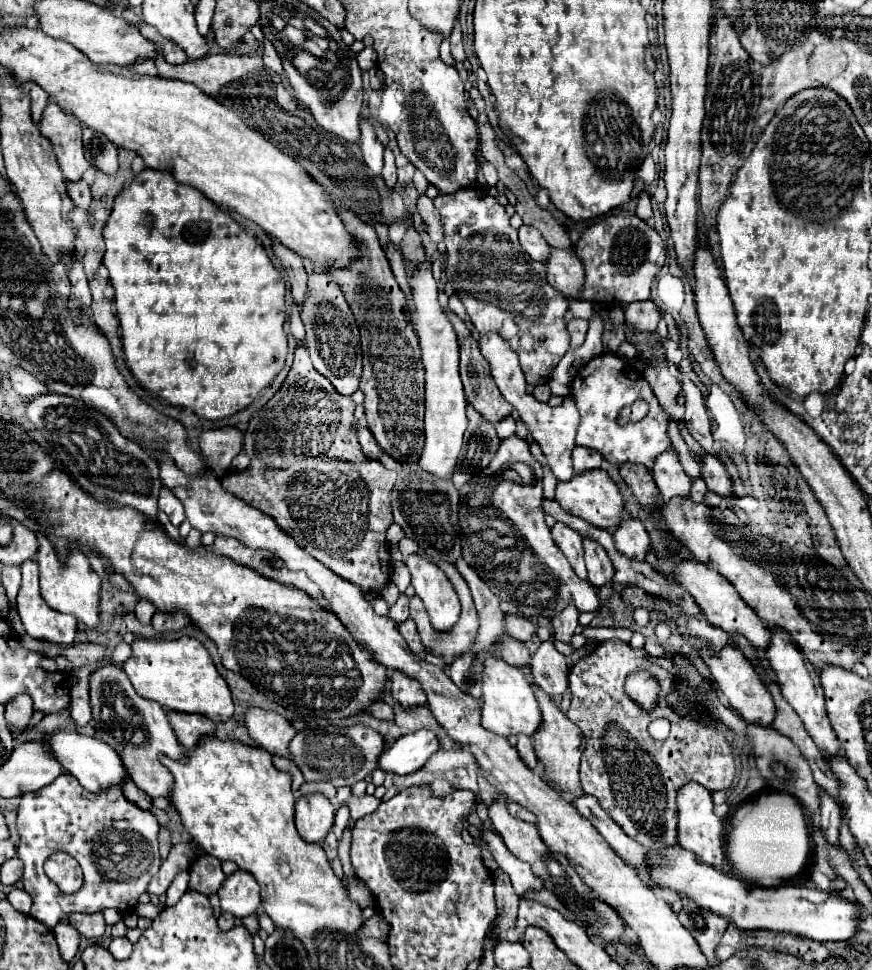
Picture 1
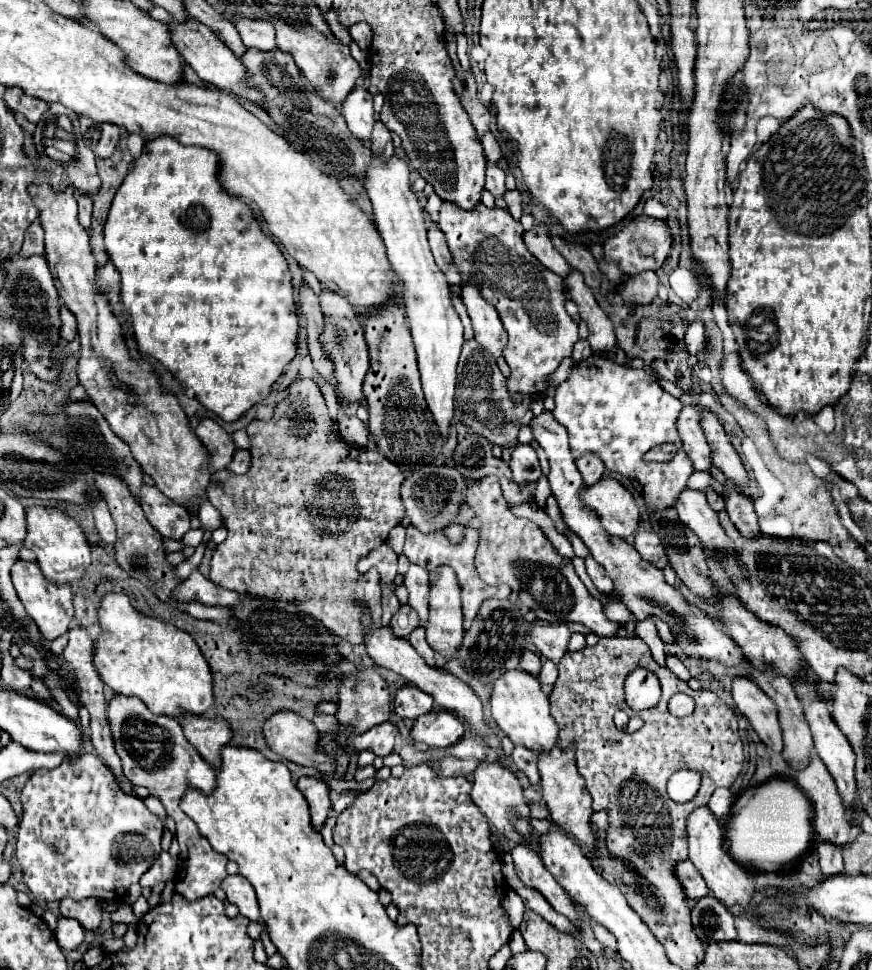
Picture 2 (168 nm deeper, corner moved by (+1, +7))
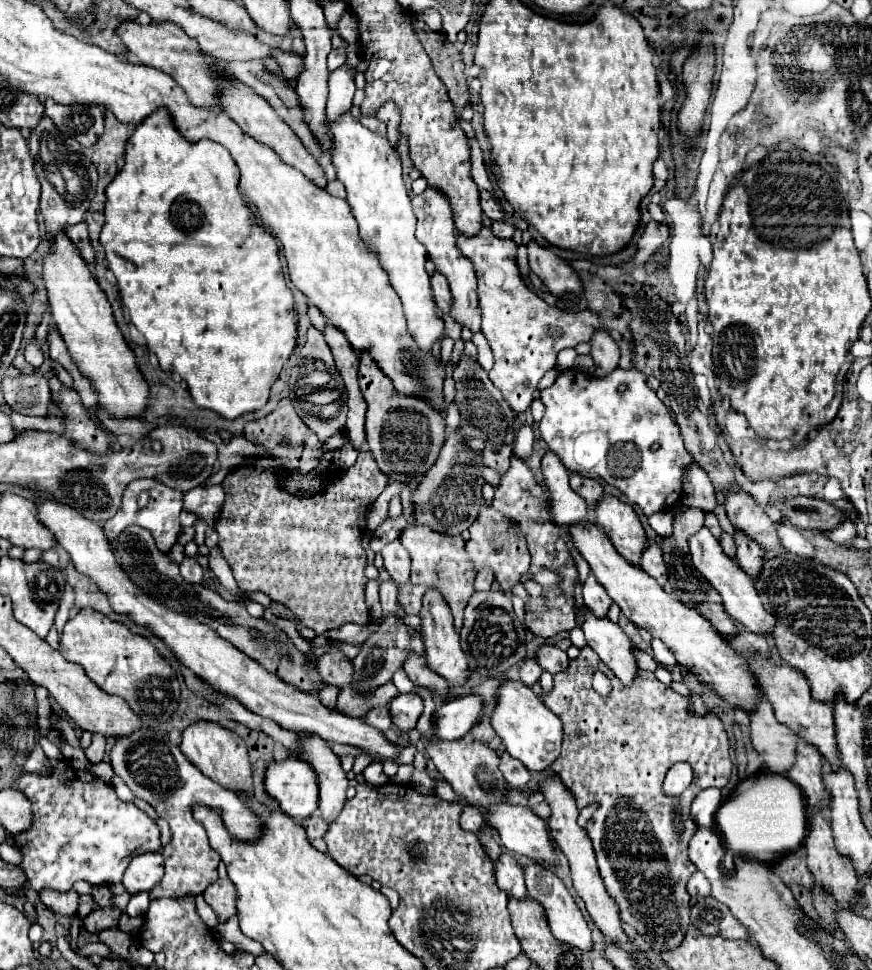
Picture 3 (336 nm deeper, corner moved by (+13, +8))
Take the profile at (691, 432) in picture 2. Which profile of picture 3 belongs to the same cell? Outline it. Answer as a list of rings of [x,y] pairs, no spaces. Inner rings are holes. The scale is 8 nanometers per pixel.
[[[694,462],[686,468],[686,474],[684,474],[682,504],[696,506],[696,508],[700,508],[704,512],[714,510],[714,506],[716,506],[714,486],[710,484],[710,478]]]

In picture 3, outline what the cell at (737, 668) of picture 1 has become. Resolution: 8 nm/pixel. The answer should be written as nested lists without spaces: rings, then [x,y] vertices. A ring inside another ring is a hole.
[[[766,698],[750,712],[750,736],[754,750],[764,758],[774,774],[784,774],[794,762],[796,734],[774,718],[774,710]]]

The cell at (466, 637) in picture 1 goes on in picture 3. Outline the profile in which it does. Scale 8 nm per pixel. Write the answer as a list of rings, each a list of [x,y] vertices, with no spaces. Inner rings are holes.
[[[408,526],[400,534],[400,544],[410,552],[412,558],[412,584],[426,584],[436,586],[440,592],[444,592],[454,620],[454,628],[462,628],[462,612],[466,608],[468,598],[474,594],[474,578],[476,572],[470,568],[470,562],[464,554],[464,538],[462,536],[448,536],[434,532],[426,526]]]

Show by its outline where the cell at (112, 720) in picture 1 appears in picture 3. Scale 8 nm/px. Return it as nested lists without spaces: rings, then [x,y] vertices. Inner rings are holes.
[[[138,728],[138,732],[134,732],[134,736],[126,736],[126,740],[114,740],[110,750],[110,764],[116,776],[124,780],[124,784],[136,794],[136,798],[152,804],[158,810],[158,816],[164,818],[172,830],[172,842],[162,848],[166,874],[150,890],[150,898],[196,896],[218,878],[218,852],[210,848],[204,826],[194,820],[192,806],[204,804],[208,808],[222,810],[228,832],[238,840],[258,838],[262,822],[258,816],[254,816],[254,812],[246,808],[242,800],[238,800],[238,794],[218,786],[208,776],[202,776],[202,772],[198,772],[198,768],[194,768],[194,764],[186,760],[176,744],[162,736],[156,736],[152,730]]]

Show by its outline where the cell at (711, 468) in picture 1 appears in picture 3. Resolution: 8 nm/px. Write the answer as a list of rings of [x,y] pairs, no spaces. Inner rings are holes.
[[[734,528],[734,534],[732,534],[734,542],[736,542],[736,560],[738,564],[744,568],[744,572],[748,576],[758,576],[760,568],[762,568],[762,556],[764,556],[764,550],[758,548],[758,544],[754,544],[754,540],[750,540],[750,536],[742,536],[742,532],[738,532],[738,528]]]

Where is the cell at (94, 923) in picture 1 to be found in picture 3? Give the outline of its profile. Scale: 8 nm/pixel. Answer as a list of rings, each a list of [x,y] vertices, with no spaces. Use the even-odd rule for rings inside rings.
[[[42,890],[40,892],[40,900],[44,902],[44,906],[56,914],[74,918],[78,914],[78,904],[80,904],[80,896],[76,890],[68,890],[68,892],[54,892],[54,890]]]

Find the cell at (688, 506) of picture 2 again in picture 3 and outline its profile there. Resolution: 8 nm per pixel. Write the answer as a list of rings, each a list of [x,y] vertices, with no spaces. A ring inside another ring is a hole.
[[[702,526],[702,530],[688,540],[690,544],[690,556],[692,556],[692,564],[696,566],[696,570],[714,586],[714,590],[722,596],[722,604],[724,604],[724,610],[738,622],[742,622],[748,630],[752,632],[758,632],[758,634],[770,634],[772,628],[774,628],[774,616],[762,606],[760,598],[758,598],[758,592],[754,590],[754,584],[752,584],[752,578],[746,576],[746,572],[742,572],[740,564],[726,556],[720,542],[712,536],[712,532]]]

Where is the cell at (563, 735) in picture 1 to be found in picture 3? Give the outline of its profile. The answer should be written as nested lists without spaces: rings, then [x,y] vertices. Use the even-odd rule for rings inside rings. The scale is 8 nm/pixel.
[[[542,772],[540,774],[540,784],[538,784],[538,790],[544,794],[546,798],[546,804],[550,806],[552,814],[548,818],[548,826],[550,826],[550,836],[554,840],[554,844],[564,852],[564,856],[568,858],[570,862],[570,870],[572,870],[572,880],[574,880],[574,888],[576,888],[576,894],[584,900],[586,904],[586,910],[588,914],[592,916],[592,920],[596,922],[596,926],[600,928],[600,932],[616,942],[618,946],[624,946],[628,942],[628,936],[624,934],[622,930],[622,922],[620,922],[620,916],[618,916],[618,906],[614,904],[614,900],[608,896],[604,884],[602,884],[602,878],[598,874],[598,866],[596,866],[596,856],[594,856],[594,850],[592,850],[592,844],[590,844],[590,838],[586,834],[584,828],[578,826],[576,818],[578,818],[578,808],[574,804],[574,796],[570,796],[570,792],[566,792],[566,788],[562,788],[562,784],[558,784],[558,778],[554,776],[554,772]]]

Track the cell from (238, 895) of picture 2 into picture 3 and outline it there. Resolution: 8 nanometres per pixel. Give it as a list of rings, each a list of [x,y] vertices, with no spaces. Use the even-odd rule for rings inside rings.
[[[228,878],[212,882],[204,892],[204,900],[214,908],[220,922],[226,922],[230,916],[236,914],[236,892],[234,884],[230,884]]]

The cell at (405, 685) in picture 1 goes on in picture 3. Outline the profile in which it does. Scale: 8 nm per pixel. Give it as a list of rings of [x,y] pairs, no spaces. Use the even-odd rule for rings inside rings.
[[[398,694],[394,700],[390,700],[392,722],[402,732],[408,732],[416,726],[422,710],[424,710],[424,704],[418,694]]]

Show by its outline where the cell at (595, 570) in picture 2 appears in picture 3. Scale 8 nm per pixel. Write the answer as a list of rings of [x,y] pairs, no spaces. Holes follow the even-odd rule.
[[[592,572],[584,582],[584,604],[596,614],[596,616],[606,616],[612,600],[606,594],[606,590],[602,588],[602,584],[598,584],[598,580],[594,580]]]

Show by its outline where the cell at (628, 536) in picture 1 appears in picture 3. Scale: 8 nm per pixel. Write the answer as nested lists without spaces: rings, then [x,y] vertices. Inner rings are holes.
[[[650,544],[644,548],[642,552],[642,558],[640,558],[640,568],[644,572],[648,572],[652,578],[656,580],[664,580],[668,576],[668,568],[664,564],[664,558],[662,558],[662,550],[660,546],[656,544]]]

